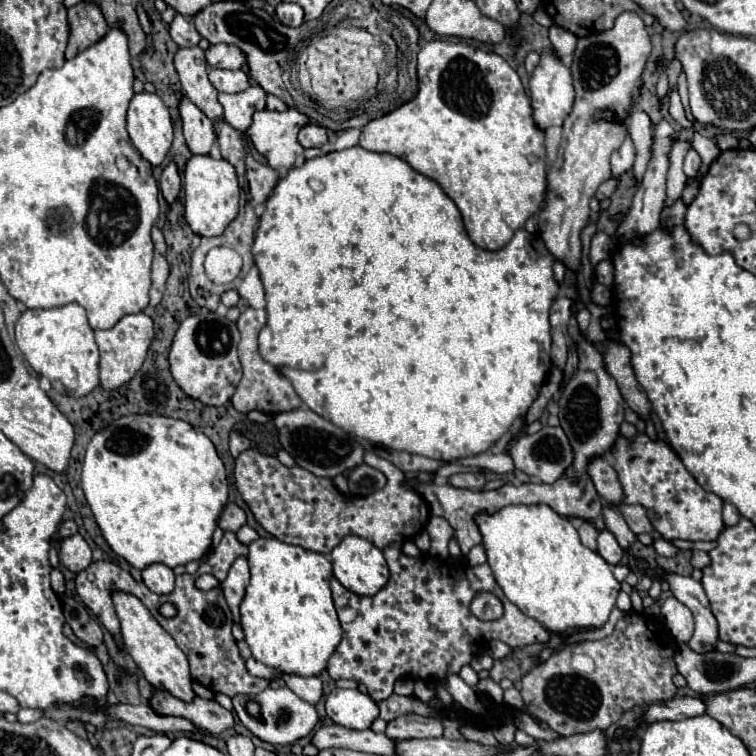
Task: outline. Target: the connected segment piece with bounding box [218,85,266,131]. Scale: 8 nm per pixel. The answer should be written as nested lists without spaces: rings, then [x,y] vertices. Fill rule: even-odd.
[[[252,85],[242,93],[220,93],[218,101],[224,107],[224,121],[232,125],[238,131],[246,131],[252,123],[254,111],[260,111],[266,107],[266,93],[254,95],[252,91],[260,89],[260,85]]]

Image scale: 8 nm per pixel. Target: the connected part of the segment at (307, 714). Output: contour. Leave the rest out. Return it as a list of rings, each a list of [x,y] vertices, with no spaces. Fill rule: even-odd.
[[[268,687],[258,695],[236,695],[232,701],[238,719],[246,725],[246,729],[272,745],[292,745],[294,741],[310,735],[318,723],[316,707],[300,699],[288,687]]]

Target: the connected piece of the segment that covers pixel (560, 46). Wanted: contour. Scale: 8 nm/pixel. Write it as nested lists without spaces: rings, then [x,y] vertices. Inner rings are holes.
[[[558,25],[550,27],[550,41],[552,41],[552,49],[556,57],[564,57],[564,55],[572,55],[576,49],[576,41],[578,37],[568,33],[566,29],[560,29]]]

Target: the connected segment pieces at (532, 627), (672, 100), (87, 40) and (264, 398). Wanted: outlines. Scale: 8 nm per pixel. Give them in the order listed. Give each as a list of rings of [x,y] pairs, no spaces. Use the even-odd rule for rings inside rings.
[[[400,545],[386,547],[384,557],[390,565],[390,581],[374,597],[356,595],[352,591],[344,589],[336,577],[330,579],[332,599],[334,599],[344,635],[342,635],[340,645],[328,659],[326,671],[332,679],[362,681],[368,687],[368,695],[376,703],[386,701],[394,693],[394,683],[398,679],[412,679],[412,681],[422,679],[422,681],[434,683],[434,681],[442,681],[444,677],[448,677],[448,673],[460,673],[460,669],[476,657],[480,647],[484,649],[496,637],[500,637],[512,649],[550,641],[550,633],[538,621],[526,617],[514,603],[510,603],[506,599],[506,595],[502,593],[500,585],[496,583],[488,563],[474,565],[474,567],[468,563],[460,563],[460,581],[458,581],[458,575],[452,575],[452,569],[448,569],[448,567],[452,567],[450,563],[446,563],[446,561],[442,563],[442,561],[436,561],[426,555],[406,557],[400,553]],[[478,591],[491,591],[504,603],[504,615],[500,621],[488,623],[488,621],[480,621],[474,615],[470,615],[470,601]]]
[[[674,91],[674,93],[668,95],[668,111],[670,111],[670,115],[672,115],[682,127],[690,127],[690,125],[692,125],[692,123],[686,119],[686,115],[684,115],[684,109],[682,109],[682,103],[680,103],[680,97],[678,97],[678,91]]]
[[[80,1],[78,5],[68,9],[68,23],[70,23],[70,41],[66,49],[66,59],[76,57],[80,51],[100,41],[108,31],[108,23],[104,21],[100,7],[88,1]]]
[[[246,307],[238,319],[238,331],[242,335],[242,341],[238,345],[238,357],[244,367],[244,377],[232,397],[232,405],[240,413],[248,413],[252,409],[258,409],[262,413],[274,415],[280,411],[290,411],[290,409],[300,407],[300,397],[296,395],[292,383],[274,365],[266,363],[258,353],[258,333],[262,331],[264,325],[266,325],[266,309]]]

